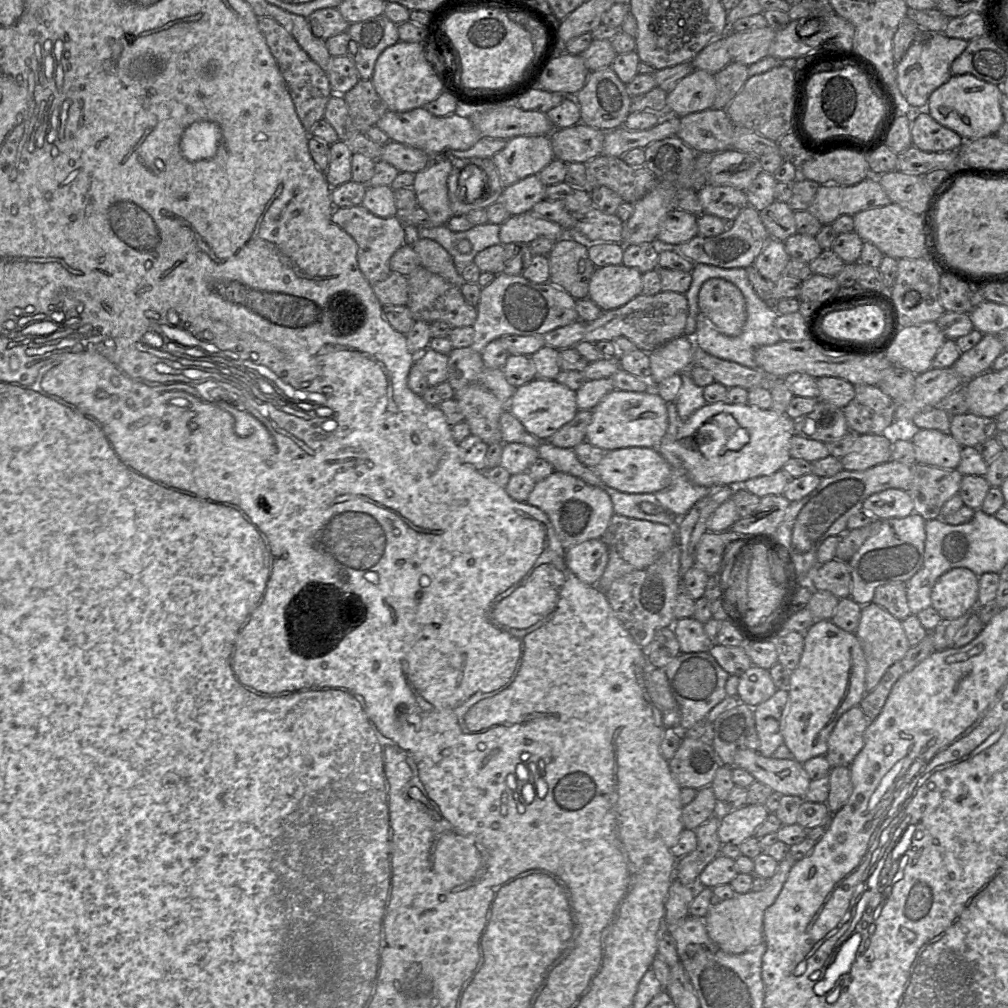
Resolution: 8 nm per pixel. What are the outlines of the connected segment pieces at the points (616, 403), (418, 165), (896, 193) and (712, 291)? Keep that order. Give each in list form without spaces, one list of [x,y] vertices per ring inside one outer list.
[[[613,389],[592,410],[585,440],[606,451],[626,447],[657,448],[668,430],[667,406],[653,389],[645,392]]]
[[[390,140],[383,146],[380,159],[393,165],[399,172],[416,174],[427,166],[430,156],[421,149]]]
[[[892,170],[875,177],[878,177],[891,203],[919,215],[923,212],[931,190],[924,175]]]
[[[710,278],[700,288],[699,312],[721,334],[738,336],[747,319],[746,302],[733,283],[722,278]]]

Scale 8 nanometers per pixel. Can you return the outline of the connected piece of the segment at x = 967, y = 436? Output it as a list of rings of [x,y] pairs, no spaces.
[[[971,413],[951,417],[951,436],[962,447],[975,447],[976,445],[995,437],[998,424],[995,418],[976,416]]]

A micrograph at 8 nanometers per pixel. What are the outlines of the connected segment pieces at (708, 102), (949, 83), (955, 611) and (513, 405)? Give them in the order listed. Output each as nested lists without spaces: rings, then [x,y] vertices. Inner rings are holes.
[[[694,69],[667,93],[667,111],[683,117],[713,107],[717,96],[714,74]]]
[[[972,74],[951,75],[929,96],[926,111],[941,125],[955,131],[965,140],[995,135],[1004,117],[1001,109],[1002,87],[980,80]]]
[[[959,567],[937,579],[931,590],[931,607],[942,620],[953,620],[975,610],[978,577],[968,568]]]
[[[535,378],[516,388],[507,409],[520,421],[526,431],[540,441],[548,441],[562,426],[570,422],[578,412],[576,391],[553,379]]]

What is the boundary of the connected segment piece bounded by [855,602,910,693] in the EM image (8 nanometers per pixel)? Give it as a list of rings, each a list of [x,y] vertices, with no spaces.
[[[873,602],[861,607],[855,635],[866,660],[865,692],[869,693],[876,688],[888,668],[901,660],[910,647],[901,621]]]

